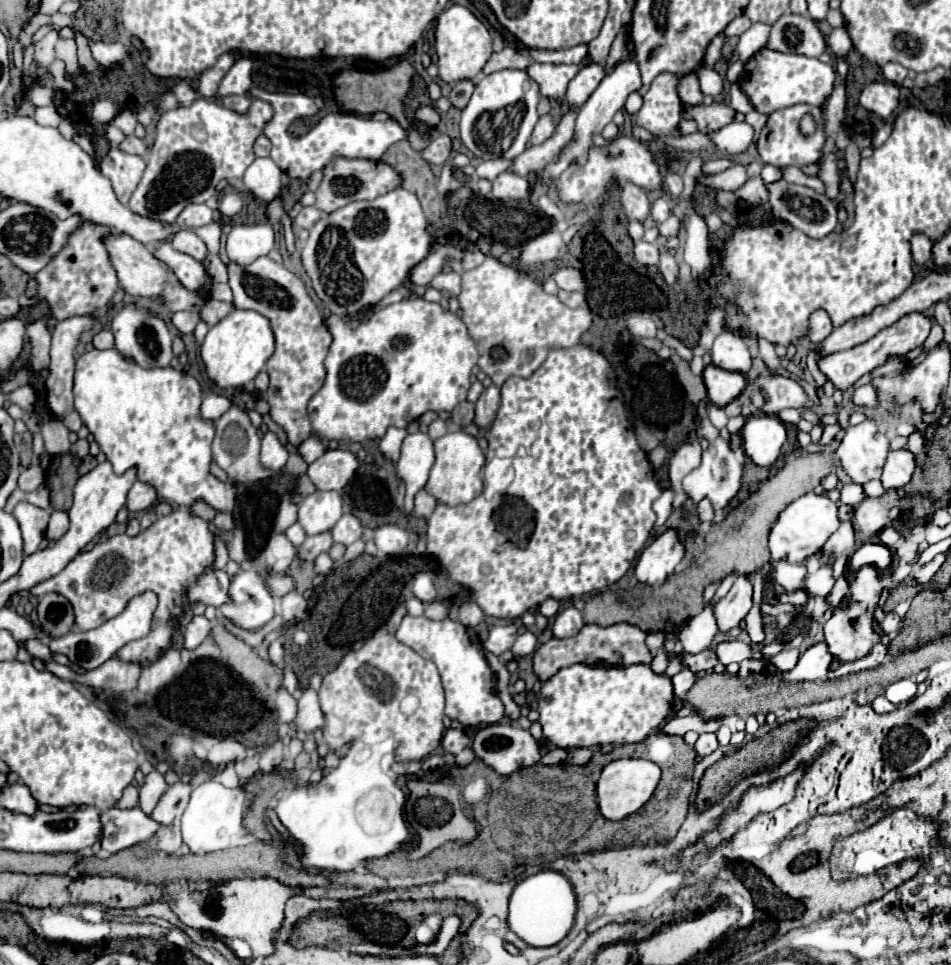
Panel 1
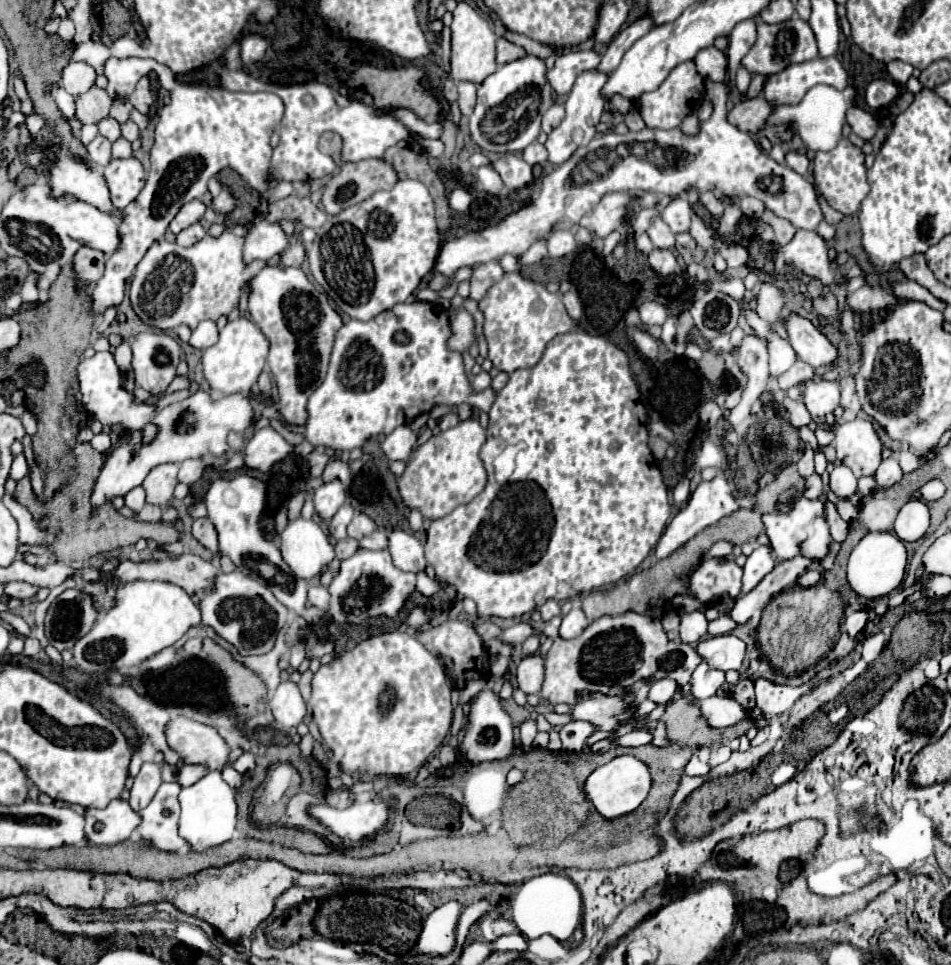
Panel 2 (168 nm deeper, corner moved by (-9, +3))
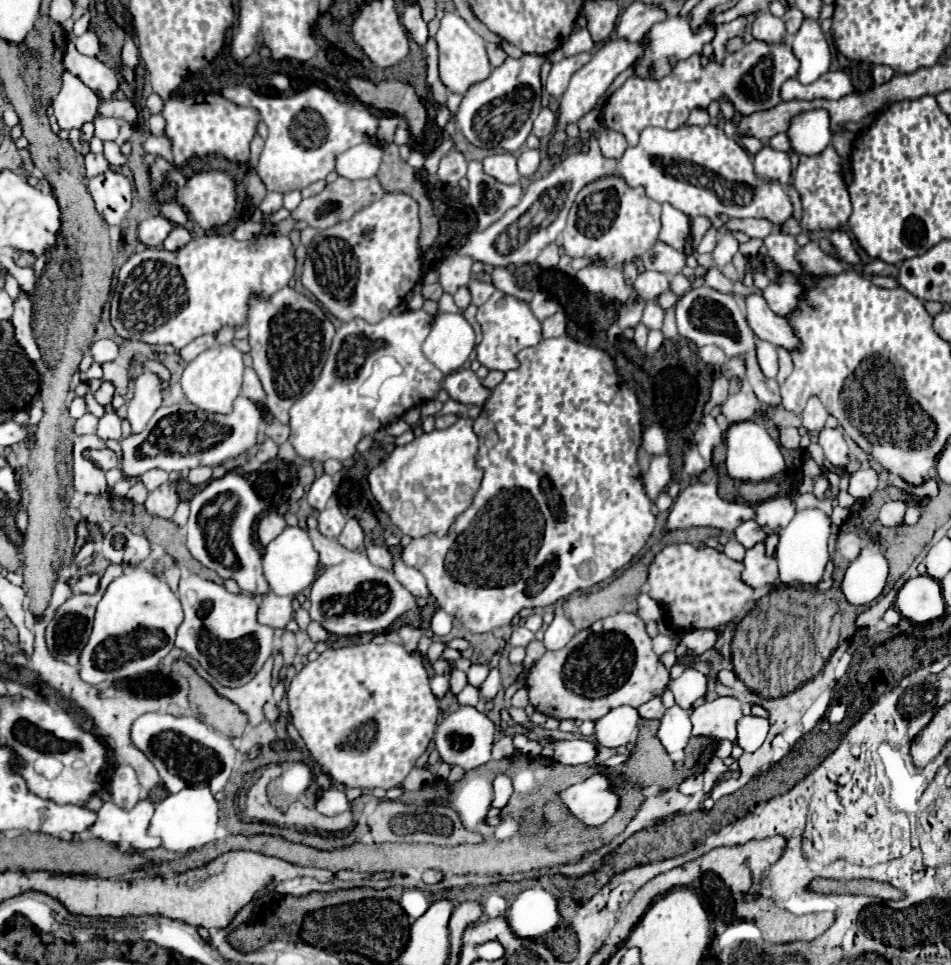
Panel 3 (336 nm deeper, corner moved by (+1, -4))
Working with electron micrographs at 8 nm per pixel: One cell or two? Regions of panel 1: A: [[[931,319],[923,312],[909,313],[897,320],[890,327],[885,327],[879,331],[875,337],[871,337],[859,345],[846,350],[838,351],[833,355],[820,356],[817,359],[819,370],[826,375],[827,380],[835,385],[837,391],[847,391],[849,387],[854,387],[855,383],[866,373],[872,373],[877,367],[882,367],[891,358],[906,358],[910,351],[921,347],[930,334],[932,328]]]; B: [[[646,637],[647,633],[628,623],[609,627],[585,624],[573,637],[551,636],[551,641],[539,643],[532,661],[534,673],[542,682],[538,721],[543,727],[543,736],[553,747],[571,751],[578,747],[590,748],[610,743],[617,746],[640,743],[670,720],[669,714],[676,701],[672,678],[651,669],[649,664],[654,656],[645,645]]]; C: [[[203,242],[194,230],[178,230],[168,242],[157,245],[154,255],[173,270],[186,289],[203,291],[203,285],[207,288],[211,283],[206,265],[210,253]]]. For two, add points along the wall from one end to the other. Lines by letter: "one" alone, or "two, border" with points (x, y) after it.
A: one
B: two, border (648, 664), (575, 662), (559, 668), (542, 682)
C: two, border (169, 241), (180, 252), (184, 252), (205, 264)

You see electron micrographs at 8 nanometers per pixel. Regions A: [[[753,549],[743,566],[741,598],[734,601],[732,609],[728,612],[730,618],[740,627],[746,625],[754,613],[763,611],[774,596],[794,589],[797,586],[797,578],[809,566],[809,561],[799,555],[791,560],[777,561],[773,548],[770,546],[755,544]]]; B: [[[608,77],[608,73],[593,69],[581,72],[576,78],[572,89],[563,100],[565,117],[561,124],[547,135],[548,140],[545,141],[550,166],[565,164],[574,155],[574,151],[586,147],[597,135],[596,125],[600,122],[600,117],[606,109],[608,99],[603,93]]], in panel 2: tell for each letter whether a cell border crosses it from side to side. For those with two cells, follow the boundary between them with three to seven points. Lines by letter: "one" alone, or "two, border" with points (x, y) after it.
A: two, border (777, 561), (774, 567), (752, 589), (741, 595)
B: one

